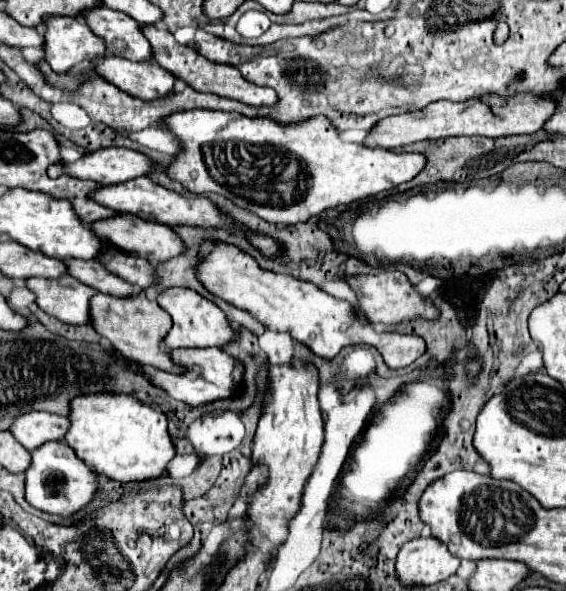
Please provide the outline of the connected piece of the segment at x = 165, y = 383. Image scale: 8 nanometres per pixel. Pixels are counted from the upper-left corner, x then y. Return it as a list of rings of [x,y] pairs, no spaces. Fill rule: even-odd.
[[[205,348],[205,350],[171,350],[169,356],[177,366],[185,366],[185,374],[169,374],[165,370],[153,370],[153,366],[139,366],[139,370],[145,370],[145,378],[153,378],[153,386],[165,390],[171,398],[181,400],[189,406],[207,404],[219,398],[227,398],[233,394],[233,390],[241,384],[241,372],[243,366],[225,354],[221,348]]]

